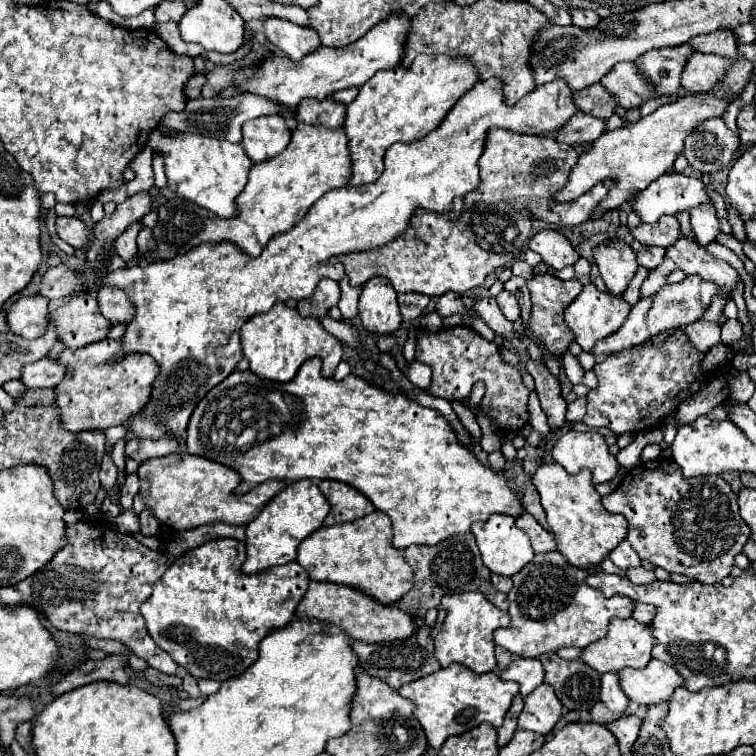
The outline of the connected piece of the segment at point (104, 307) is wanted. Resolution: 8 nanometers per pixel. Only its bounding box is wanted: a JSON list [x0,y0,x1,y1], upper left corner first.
[96,287,134,325]

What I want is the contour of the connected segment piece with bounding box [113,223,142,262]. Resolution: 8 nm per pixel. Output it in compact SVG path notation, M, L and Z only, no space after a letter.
M133 223L114 241L115 253L125 262L133 259L137 253L136 239L141 229L141 223Z

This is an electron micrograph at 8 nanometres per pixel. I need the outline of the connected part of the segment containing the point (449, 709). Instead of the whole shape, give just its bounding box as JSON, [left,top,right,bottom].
[398,663,520,749]

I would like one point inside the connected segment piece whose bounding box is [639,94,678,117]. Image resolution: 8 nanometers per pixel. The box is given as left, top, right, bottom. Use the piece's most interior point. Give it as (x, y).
(649, 106)

